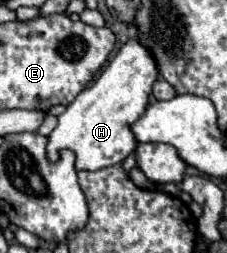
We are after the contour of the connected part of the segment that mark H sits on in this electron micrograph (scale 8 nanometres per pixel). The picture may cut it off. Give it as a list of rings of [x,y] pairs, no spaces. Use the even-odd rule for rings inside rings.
[[[131,38],[125,46],[121,46],[101,76],[59,116],[57,128],[49,134],[47,158],[55,162],[59,158],[59,150],[69,148],[77,156],[77,170],[91,172],[123,162],[137,146],[133,132],[129,132],[129,124],[139,120],[141,112],[149,106],[151,86],[157,78],[157,64],[153,64],[153,56],[149,56],[149,50],[137,38]]]

